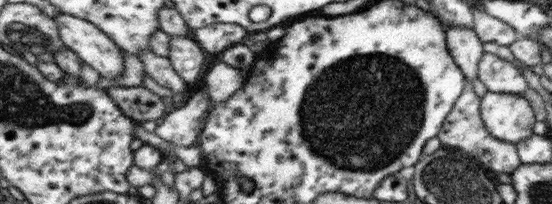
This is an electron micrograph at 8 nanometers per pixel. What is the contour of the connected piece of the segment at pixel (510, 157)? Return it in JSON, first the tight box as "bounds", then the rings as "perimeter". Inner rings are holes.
{"bounds":[436,88,521,174],"perimeter":[[[471,88],[464,90],[464,96],[460,96],[460,104],[456,104],[456,112],[448,116],[448,124],[444,124],[444,132],[440,132],[440,136],[436,137],[442,146],[454,147],[467,152],[475,160],[480,160],[480,163],[490,171],[510,174],[521,164],[515,145],[498,140],[487,131],[479,112],[479,98]]]}

